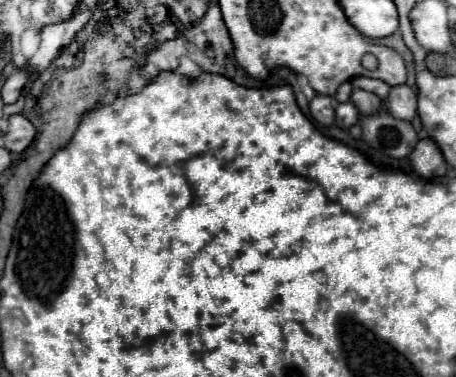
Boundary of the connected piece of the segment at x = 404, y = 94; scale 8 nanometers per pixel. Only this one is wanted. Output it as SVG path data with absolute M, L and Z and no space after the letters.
M407 85L391 87L391 93L387 97L385 107L395 119L411 121L417 115L417 95Z

